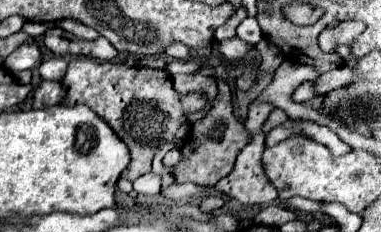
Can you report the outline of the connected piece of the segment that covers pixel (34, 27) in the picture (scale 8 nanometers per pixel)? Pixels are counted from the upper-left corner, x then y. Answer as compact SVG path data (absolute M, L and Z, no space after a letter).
M26 21L22 30L28 33L31 37L36 38L42 36L50 27L54 27L55 23L33 23Z

